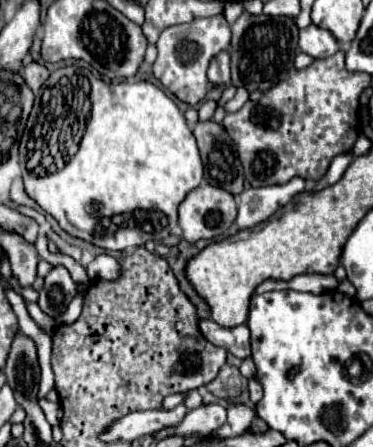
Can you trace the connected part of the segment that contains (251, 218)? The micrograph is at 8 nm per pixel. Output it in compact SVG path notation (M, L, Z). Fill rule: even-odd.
M292 177L286 185L246 189L240 195L240 207L236 217L236 229L250 229L268 217L272 217L282 205L286 205L294 195L304 191L304 179Z

